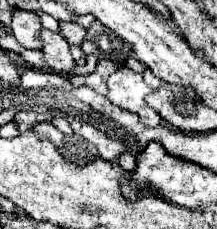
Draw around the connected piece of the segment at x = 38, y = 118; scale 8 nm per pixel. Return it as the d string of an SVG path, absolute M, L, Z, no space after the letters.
M20 112L16 116L16 122L20 126L20 132L32 128L36 122L52 122L50 116L44 116L44 114L36 114L36 112Z

